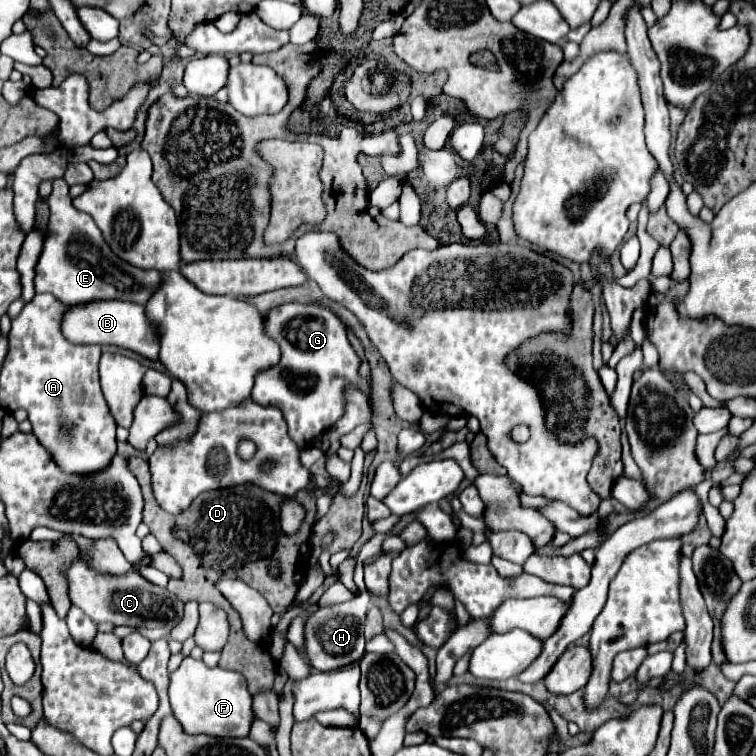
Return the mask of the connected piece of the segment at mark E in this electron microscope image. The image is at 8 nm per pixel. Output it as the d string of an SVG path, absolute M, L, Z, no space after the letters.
M65 180L53 182L53 192L47 198L47 204L51 208L51 216L47 224L47 238L35 266L37 294L49 292L65 304L81 304L105 298L121 298L135 304L145 304L149 300L153 290L157 290L161 274L157 270L135 268L117 258L103 240L93 218L71 204L69 186Z

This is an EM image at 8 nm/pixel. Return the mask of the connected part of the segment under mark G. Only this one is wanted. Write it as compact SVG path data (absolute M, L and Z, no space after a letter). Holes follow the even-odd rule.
M291 302L291 304L283 304L283 306L273 308L265 316L263 324L265 324L265 334L279 344L281 360L279 360L277 366L261 370L255 376L255 386L253 386L251 398L253 398L253 402L257 402L261 406L279 406L285 420L287 420L291 440L301 450L309 448L309 446L313 446L313 440L323 434L323 430L329 430L343 416L343 408L345 408L343 386L347 386L351 382L359 382L359 374L357 374L359 358L357 358L357 354L353 352L353 348L347 340L345 326L341 324L341 320L337 322L337 316L329 308L323 308L323 306L317 306L317 304ZM305 376L309 378L309 382L301 384L299 390L293 388L293 384L295 384L293 380L305 378Z

